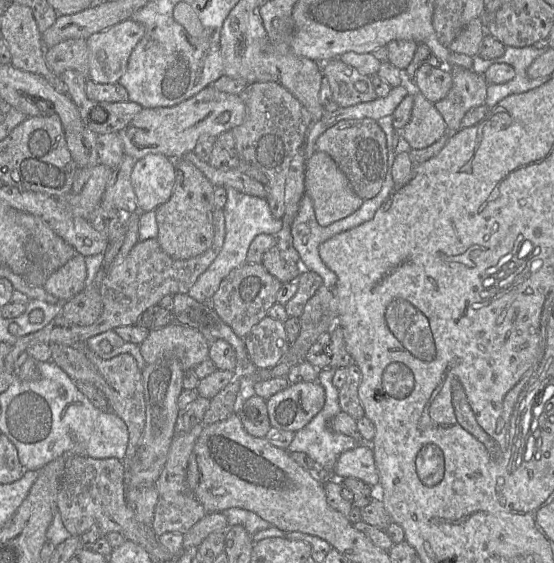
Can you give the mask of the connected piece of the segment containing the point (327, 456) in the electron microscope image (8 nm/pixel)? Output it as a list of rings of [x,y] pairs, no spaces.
[[[331,367],[320,370],[317,381],[325,390],[325,404],[322,410],[316,416],[314,416],[305,427],[295,432],[295,436],[291,444],[286,449],[289,453],[304,452],[307,454],[321,470],[320,472],[316,472],[316,475],[322,483],[326,483],[330,479],[334,478],[332,470],[337,462],[338,457],[342,453],[355,448],[359,443],[353,437],[333,432],[326,426],[327,421],[341,411],[339,404],[339,389],[337,389],[332,382],[334,371],[335,369]]]

